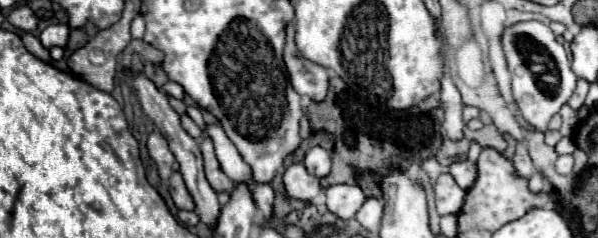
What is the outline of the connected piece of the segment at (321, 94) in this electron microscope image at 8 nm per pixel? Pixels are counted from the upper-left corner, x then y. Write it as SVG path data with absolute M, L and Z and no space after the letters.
M289 25L283 59L285 59L287 71L289 71L291 85L299 95L307 95L313 101L323 101L327 95L327 89L329 89L329 73L325 67L305 59L299 53L299 49L295 47L293 35L295 35L295 29L293 29L293 25Z

